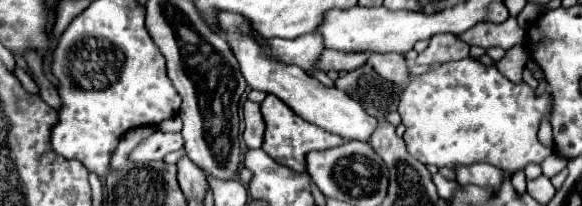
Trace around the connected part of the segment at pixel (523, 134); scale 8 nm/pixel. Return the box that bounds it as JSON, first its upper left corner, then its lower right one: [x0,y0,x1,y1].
[399,58,553,174]

